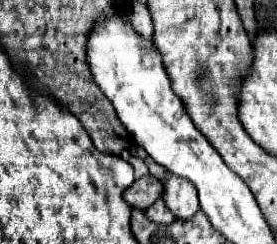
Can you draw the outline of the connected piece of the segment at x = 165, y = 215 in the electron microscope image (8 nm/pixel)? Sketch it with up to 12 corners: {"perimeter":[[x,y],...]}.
{"perimeter":[[157,199],[145,213],[155,223],[173,223],[175,215],[163,199]]}

